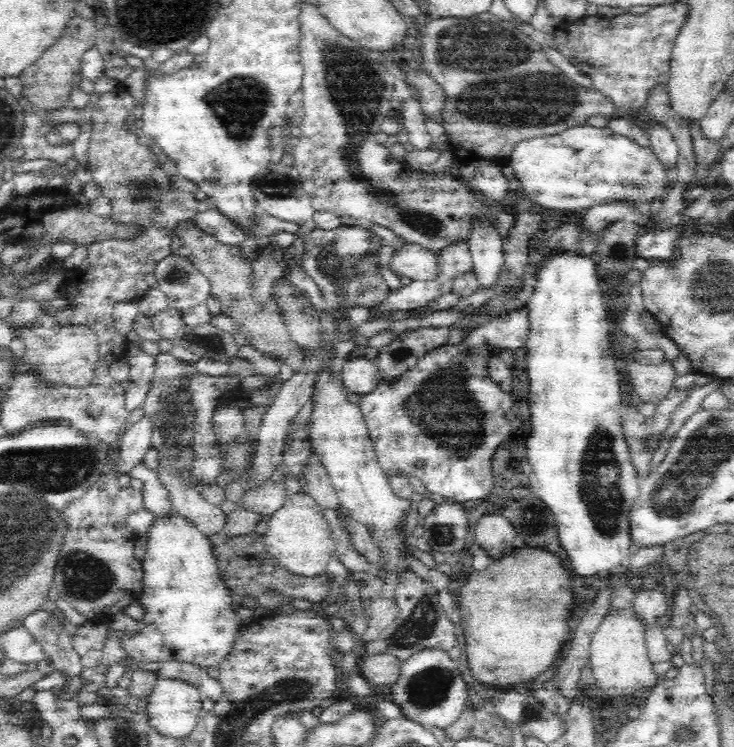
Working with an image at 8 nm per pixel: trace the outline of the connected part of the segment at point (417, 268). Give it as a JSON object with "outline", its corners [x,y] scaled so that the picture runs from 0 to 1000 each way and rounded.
{"outline":[[[554,325],[535,340],[530,360],[542,371],[584,376],[597,367],[597,340],[571,327]]]}

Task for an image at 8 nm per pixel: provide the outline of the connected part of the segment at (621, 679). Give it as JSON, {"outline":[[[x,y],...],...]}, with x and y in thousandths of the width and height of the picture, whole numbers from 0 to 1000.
{"outline":[[[828,819],[809,846],[802,878],[804,897],[823,934],[861,932],[866,926],[886,925],[898,905],[888,896],[879,862],[875,830],[864,819]]]}

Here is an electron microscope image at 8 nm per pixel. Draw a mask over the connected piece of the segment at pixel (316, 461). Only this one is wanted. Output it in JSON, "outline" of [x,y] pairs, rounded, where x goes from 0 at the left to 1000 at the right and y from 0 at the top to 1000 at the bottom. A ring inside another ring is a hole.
{"outline":[[[429,604],[425,605],[411,637],[406,640],[406,648],[409,657],[428,667],[433,677],[440,681],[460,680],[462,669],[452,644]]]}

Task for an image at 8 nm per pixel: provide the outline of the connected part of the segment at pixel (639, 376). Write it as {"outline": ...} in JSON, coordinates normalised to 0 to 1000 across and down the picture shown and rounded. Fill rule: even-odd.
{"outline":[[[845,483],[845,493],[850,502],[857,501],[868,538],[890,538],[895,542],[918,521],[917,509],[922,501],[913,486],[872,489]]]}

